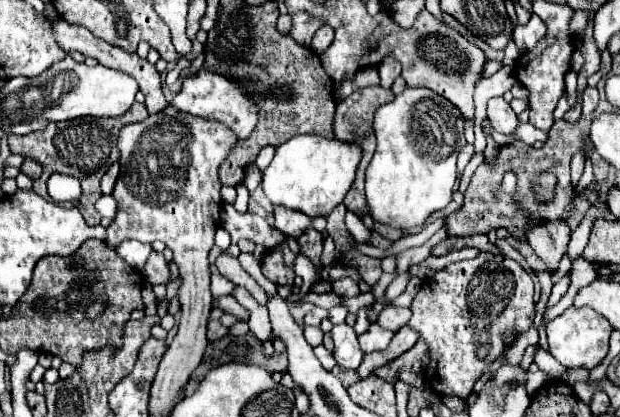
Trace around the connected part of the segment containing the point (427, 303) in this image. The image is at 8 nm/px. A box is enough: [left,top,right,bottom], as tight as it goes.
[409,252,535,398]

